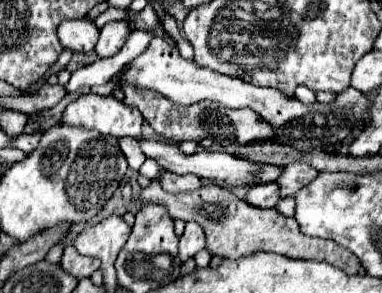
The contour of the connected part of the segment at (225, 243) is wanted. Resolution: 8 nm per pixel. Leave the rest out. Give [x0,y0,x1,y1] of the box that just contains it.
[140,180,360,274]

